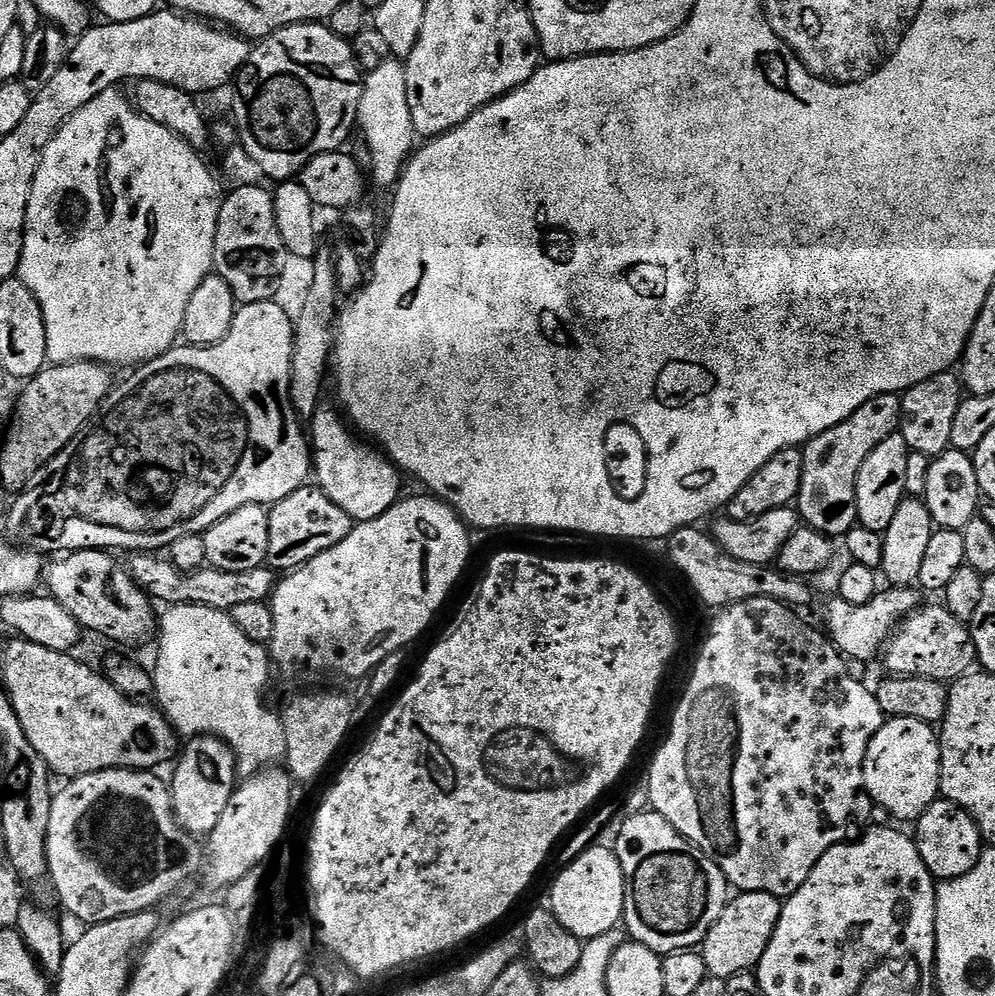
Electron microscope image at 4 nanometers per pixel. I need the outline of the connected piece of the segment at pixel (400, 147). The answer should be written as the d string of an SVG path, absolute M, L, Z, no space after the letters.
M396 58L383 59L381 63L377 64L377 66L372 68L367 73L367 76L365 77L365 80L363 81L363 94L362 94L362 98L359 99L359 110L358 110L358 114L356 117L357 117L357 127L359 128L359 131L362 130L362 134L366 140L366 146L368 148L368 154L370 156L370 162L372 164L372 170L373 170L373 172L370 172L371 177L373 174L375 182L384 188L388 187L389 189L389 188L395 187L395 184L400 179L400 175L403 172L403 168L405 164L407 164L416 146L416 135L413 130L413 118L410 115L409 99L407 97L404 64L399 59L396 59Z

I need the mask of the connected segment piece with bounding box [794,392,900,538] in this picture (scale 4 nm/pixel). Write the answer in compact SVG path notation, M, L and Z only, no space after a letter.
M895 392L870 398L850 418L838 422L830 430L818 434L803 445L802 482L794 507L807 527L818 530L829 538L843 538L851 528L857 527L856 483L862 462L870 458L870 450L878 442L897 435L900 427L900 396Z

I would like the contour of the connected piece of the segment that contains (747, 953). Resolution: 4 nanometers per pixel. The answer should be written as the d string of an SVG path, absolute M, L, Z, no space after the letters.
M740 892L737 897L737 900L736 897L729 899L714 926L710 926L710 930L705 934L702 945L702 955L708 967L708 974L723 980L730 979L734 974L753 971L759 965L762 954L766 954L766 946L770 946L770 938L778 926L782 907L781 897L771 896L765 892Z

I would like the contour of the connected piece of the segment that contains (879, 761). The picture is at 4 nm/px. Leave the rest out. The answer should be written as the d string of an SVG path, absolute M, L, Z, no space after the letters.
M894 716L885 719L884 725L868 743L864 759L864 792L880 808L885 808L896 820L915 822L940 796L940 738L933 725L918 718Z

